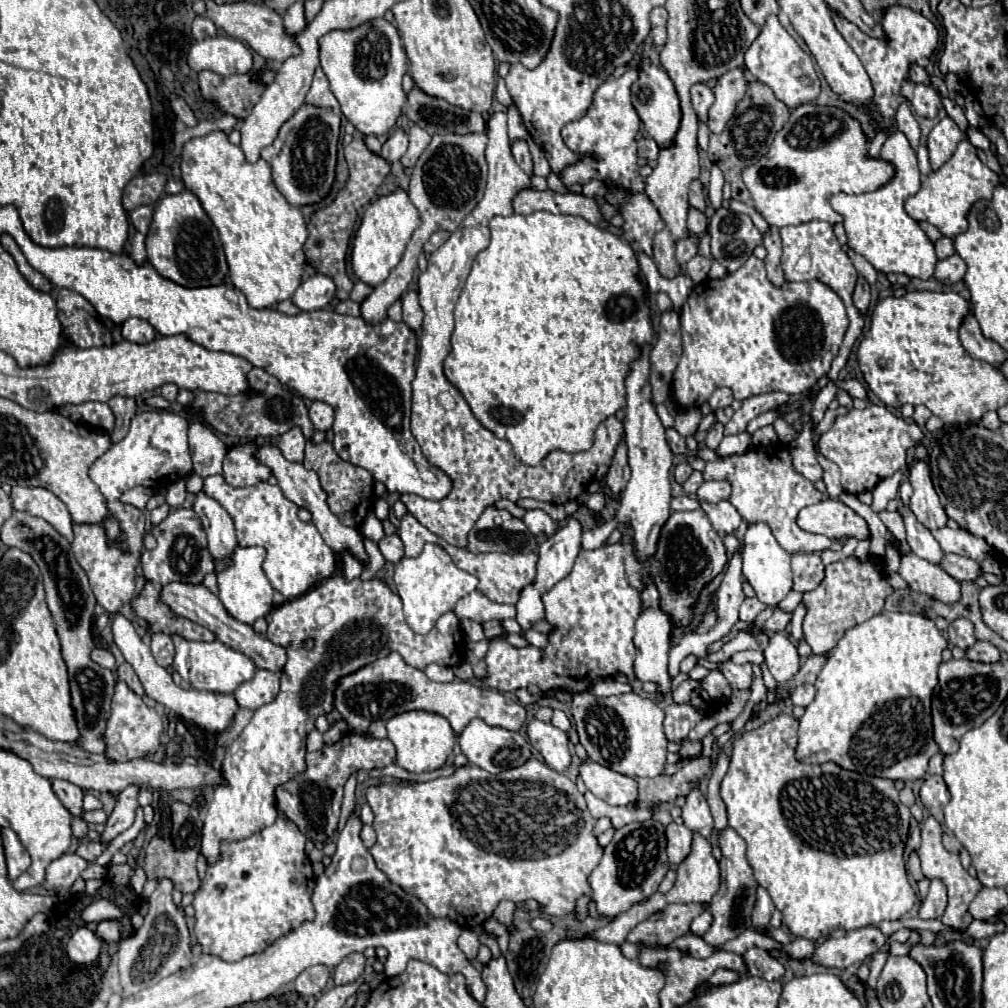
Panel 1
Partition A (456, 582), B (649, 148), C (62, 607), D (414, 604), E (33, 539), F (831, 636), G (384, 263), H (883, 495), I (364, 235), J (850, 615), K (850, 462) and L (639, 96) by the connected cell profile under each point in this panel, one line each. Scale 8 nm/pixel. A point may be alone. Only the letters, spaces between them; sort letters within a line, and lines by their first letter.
A D
B
C E
F J
G I
H
K
L

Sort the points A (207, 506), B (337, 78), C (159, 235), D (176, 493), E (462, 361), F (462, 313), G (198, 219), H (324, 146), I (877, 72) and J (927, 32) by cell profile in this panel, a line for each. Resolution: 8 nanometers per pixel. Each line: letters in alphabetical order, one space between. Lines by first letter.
A
B
C G
D
E F
H
I J

